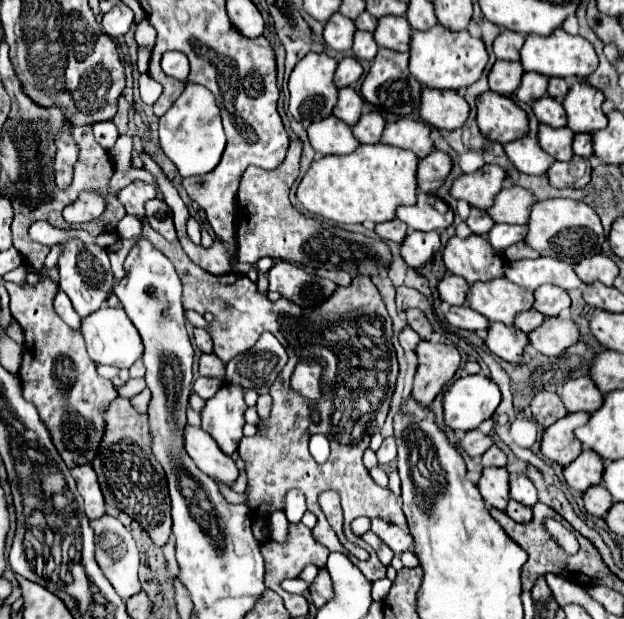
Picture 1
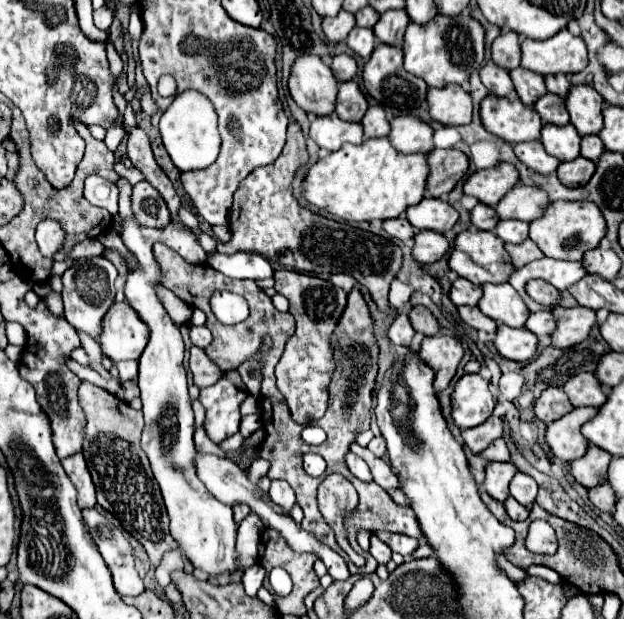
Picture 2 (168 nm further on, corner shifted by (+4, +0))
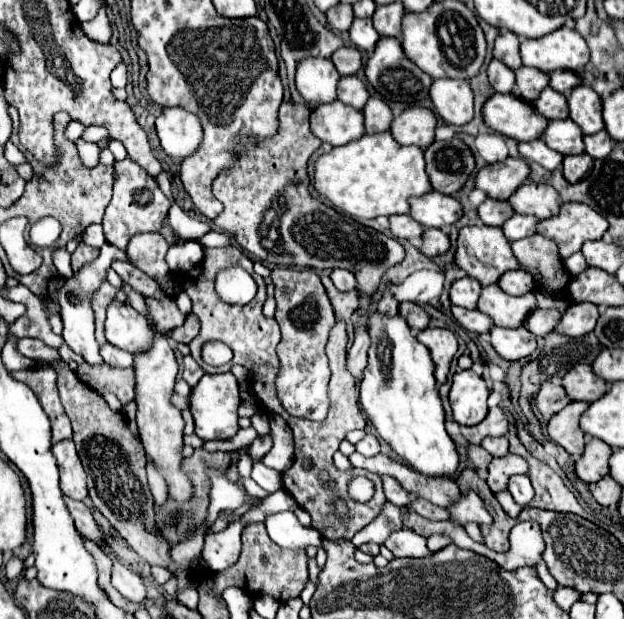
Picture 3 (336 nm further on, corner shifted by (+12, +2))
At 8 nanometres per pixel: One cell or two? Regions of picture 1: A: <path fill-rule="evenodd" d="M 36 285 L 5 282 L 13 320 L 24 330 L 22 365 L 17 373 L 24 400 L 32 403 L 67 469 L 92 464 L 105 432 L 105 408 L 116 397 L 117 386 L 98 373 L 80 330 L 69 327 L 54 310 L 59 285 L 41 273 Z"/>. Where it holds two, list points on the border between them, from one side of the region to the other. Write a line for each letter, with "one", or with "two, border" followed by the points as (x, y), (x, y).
A: one

